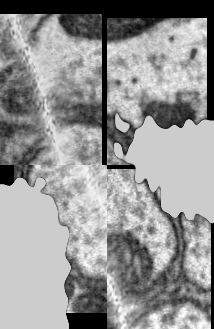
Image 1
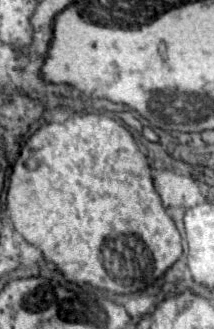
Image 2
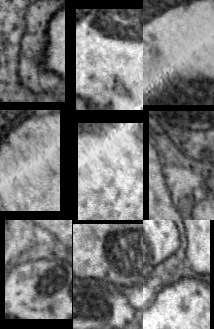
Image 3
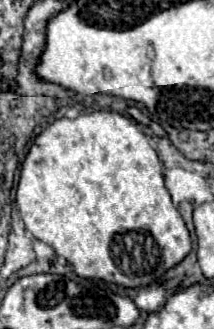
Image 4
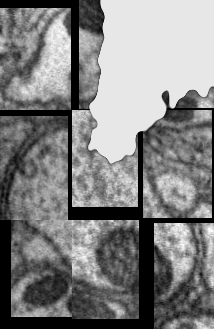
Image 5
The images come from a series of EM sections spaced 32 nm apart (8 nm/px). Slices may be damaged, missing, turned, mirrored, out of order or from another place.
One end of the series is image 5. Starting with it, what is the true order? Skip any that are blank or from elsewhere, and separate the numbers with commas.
5, 1, 2, 4, 3

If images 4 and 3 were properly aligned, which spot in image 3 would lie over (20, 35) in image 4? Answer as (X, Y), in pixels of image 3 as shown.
(19, 29)

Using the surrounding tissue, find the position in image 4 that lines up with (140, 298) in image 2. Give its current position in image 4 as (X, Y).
(151, 296)

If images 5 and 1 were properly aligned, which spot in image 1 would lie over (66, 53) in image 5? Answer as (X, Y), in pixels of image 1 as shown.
(58, 51)

